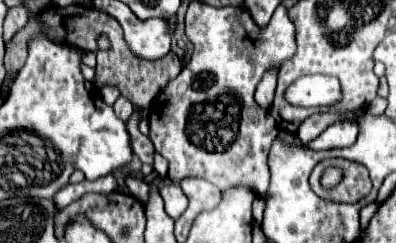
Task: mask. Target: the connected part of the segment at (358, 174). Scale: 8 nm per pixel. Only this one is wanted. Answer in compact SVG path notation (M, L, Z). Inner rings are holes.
M326 158L324 162L318 162L316 168L310 174L310 186L312 186L316 196L324 200L330 200L330 202L344 203L358 202L372 188L370 178L368 178L368 170L364 166L360 166L358 162L352 162L352 160L346 160L346 158ZM328 166L342 168L344 170L344 180L342 180L340 186L336 186L332 190L322 190L320 176L324 172L324 168L328 168Z

